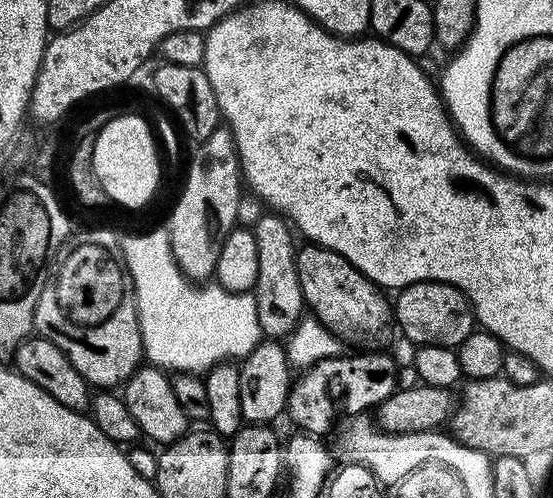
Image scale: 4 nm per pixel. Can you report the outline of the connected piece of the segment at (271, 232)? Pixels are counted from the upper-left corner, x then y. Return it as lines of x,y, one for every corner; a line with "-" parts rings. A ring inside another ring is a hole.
265,213
252,226
257,243
259,270
258,282
255,283
252,295
258,310
261,333
265,337
278,340
291,335
293,329
300,323
305,303
295,268
297,251
296,243
294,244
295,235
279,213

